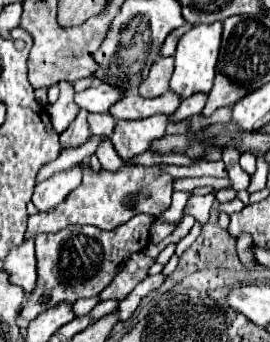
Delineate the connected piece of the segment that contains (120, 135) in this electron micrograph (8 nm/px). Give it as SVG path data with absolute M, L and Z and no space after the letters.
M152 115L148 119L138 121L118 121L110 141L116 153L124 161L130 161L132 157L148 151L152 141L164 135L166 125L168 125L166 115Z

